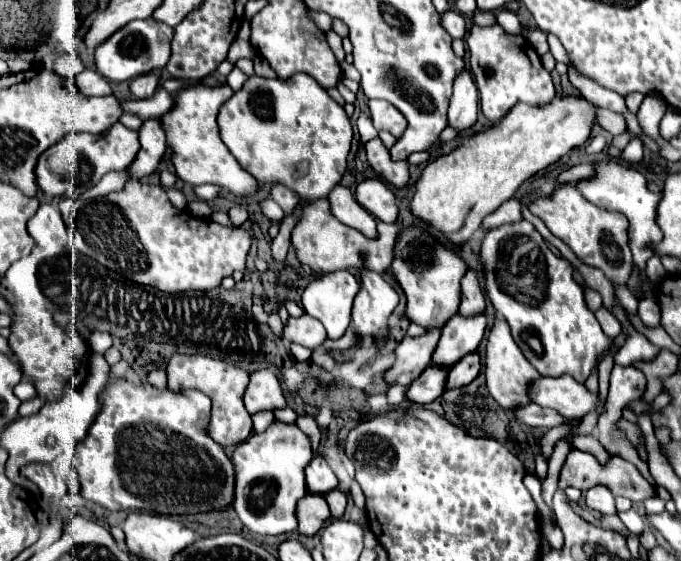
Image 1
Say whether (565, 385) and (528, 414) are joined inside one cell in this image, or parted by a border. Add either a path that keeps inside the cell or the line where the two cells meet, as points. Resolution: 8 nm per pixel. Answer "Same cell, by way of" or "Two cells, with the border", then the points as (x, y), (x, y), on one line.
Two cells, with the border (530, 402), (544, 408), (549, 408), (564, 418), (580, 420)

